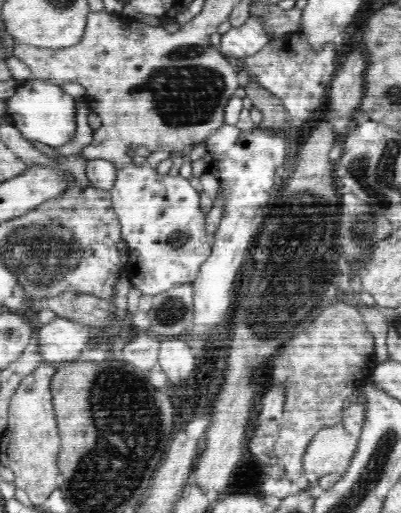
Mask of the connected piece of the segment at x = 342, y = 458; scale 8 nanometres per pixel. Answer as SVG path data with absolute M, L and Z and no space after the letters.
M341 424L321 428L302 453L302 469L314 482L327 474L342 475L357 444L358 436L350 435Z

